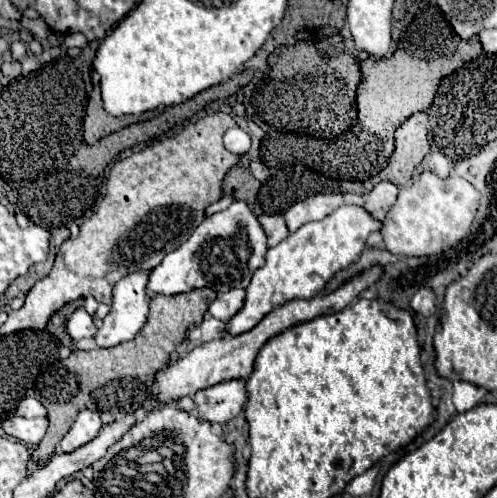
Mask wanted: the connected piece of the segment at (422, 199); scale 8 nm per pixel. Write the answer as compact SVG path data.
M423 172L411 186L401 188L397 202L391 206L383 220L383 240L391 254L403 256L431 256L453 248L463 240L471 228L479 208L481 194L461 176L439 178L433 172Z

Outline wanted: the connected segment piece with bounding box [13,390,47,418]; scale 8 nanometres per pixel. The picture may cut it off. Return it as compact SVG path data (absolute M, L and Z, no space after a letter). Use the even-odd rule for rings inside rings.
M34 390L26 394L25 398L19 402L19 408L15 408L13 416L27 416L27 418L35 418L35 416L47 416L45 406L37 400Z

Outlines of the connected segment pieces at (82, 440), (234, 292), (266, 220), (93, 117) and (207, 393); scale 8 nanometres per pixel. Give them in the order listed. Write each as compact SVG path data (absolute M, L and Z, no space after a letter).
M81 410L77 420L73 422L73 426L69 428L69 432L63 436L63 440L59 442L61 452L73 452L79 446L87 444L89 440L93 440L99 434L101 428L101 418L99 412L93 410Z
M231 288L229 292L219 294L219 296L209 304L209 312L211 312L213 318L225 322L225 320L229 320L235 312L241 310L243 300L245 300L245 290L241 290L241 288Z
M261 214L259 224L263 226L263 230L267 234L267 244L269 246L277 246L281 240L285 240L289 236L289 230L287 230L285 220L283 220L281 214L275 214L275 216Z
M95 86L93 92L89 94L89 104L87 104L87 112L85 112L85 122L83 122L83 138L87 144L95 144L99 138L119 130L119 128L125 128L129 124L135 124L135 122L143 122L143 120L149 120L153 118L157 112L151 110L151 112L145 112L141 116L121 116L121 118L115 118L111 114L107 114L103 110L103 102L101 102L101 94L99 94L99 88Z
M227 380L205 388L193 396L197 402L197 416L213 424L225 424L235 418L247 404L245 380Z

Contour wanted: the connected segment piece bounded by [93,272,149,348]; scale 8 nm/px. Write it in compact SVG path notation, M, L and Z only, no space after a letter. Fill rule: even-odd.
M133 272L115 284L111 312L103 320L99 334L93 338L97 346L113 348L121 342L133 340L143 328L149 314L149 302L145 296L147 278L149 272Z

